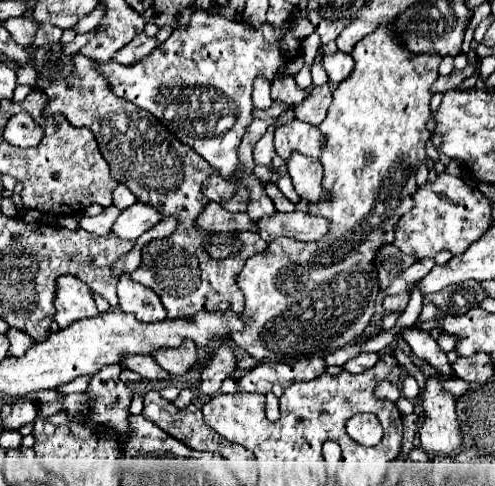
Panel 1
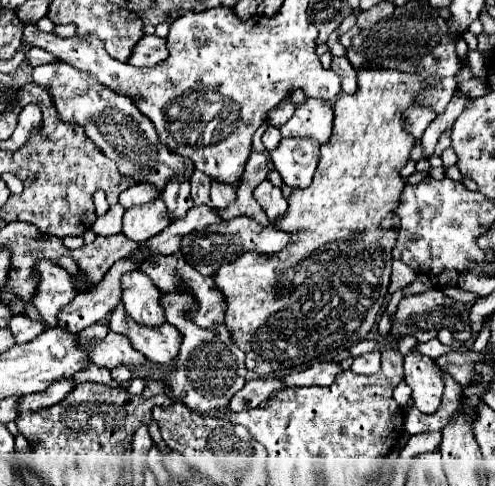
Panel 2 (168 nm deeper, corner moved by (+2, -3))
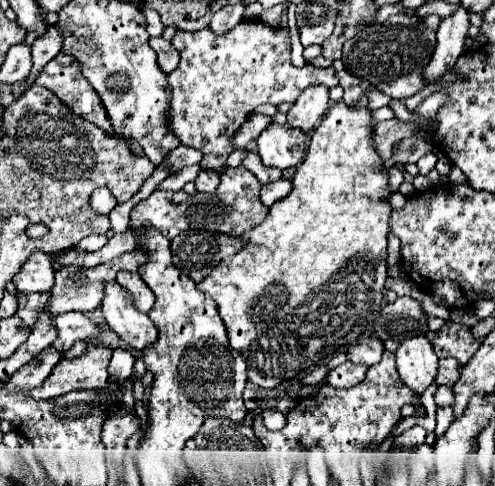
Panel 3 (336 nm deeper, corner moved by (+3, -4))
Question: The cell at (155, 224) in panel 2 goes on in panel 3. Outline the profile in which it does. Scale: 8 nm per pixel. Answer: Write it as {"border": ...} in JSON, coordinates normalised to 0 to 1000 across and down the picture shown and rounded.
{"border":[[[485,337],[477,346],[448,354],[444,383],[436,387],[432,399],[400,395],[400,399],[384,403],[372,391],[364,391],[364,395],[323,395],[323,391],[307,395],[307,403],[299,403],[295,412],[287,412],[271,424],[271,432],[263,440],[263,461],[279,486],[283,486],[283,477],[291,477],[291,465],[307,465],[343,494],[380,469],[485,486],[485,481],[509,473],[513,465],[521,465],[541,440],[541,428],[529,424],[521,395],[525,395],[521,366],[501,346],[493,346]]]}

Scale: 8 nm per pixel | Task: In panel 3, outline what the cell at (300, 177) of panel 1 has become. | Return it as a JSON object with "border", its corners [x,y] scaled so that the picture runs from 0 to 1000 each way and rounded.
{"border":[[[549,251],[517,288],[521,313],[533,342],[566,346],[570,354],[586,354],[610,337],[618,317],[618,288],[614,272],[590,263],[586,255],[558,255]]]}

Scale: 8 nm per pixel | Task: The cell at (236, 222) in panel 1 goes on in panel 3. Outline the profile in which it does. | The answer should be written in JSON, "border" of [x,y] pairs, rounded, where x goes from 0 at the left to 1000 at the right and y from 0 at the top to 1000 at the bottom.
{"border":[[[271,514],[271,519],[251,519],[251,527],[234,527],[222,539],[210,539],[194,551],[170,551],[170,547],[125,547],[113,560],[113,584],[105,597],[105,609],[93,626],[93,638],[105,646],[125,646],[125,642],[178,642],[202,630],[202,617],[210,613],[210,584],[230,584],[234,580],[234,560],[242,556],[263,556],[263,560],[279,560],[283,543],[291,543],[291,535],[299,535],[295,519]]]}

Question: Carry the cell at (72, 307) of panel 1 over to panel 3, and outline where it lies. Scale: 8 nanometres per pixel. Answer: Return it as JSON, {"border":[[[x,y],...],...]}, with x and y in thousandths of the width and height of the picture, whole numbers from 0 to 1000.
{"border":[[[69,519],[57,539],[44,547],[44,556],[28,568],[24,576],[44,605],[61,601],[101,601],[105,605],[105,584],[109,584],[109,551],[105,551],[105,531],[101,523],[89,519]]]}

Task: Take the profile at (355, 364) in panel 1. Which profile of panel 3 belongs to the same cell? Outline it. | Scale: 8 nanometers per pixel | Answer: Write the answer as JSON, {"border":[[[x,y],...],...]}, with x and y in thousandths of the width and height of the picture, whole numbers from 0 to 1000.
{"border":[[[739,695],[739,700],[727,700],[723,708],[703,716],[703,741],[715,745],[715,749],[743,749],[743,753],[752,753],[752,749],[768,745],[772,724],[776,724],[776,712],[772,712],[768,700]]]}

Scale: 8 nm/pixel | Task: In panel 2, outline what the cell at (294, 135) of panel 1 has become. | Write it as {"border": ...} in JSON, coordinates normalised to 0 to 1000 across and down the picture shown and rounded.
{"border":[[[616,204],[600,216],[592,241],[568,261],[572,282],[632,282],[661,294],[673,261],[673,220],[657,204]]]}

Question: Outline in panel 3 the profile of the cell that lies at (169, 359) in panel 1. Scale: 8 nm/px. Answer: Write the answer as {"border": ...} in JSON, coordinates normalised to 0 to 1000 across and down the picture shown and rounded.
{"border":[[[238,584],[214,588],[214,609],[206,617],[206,642],[218,671],[267,716],[291,720],[319,700],[319,679],[299,654],[299,646],[275,642],[263,601]]]}

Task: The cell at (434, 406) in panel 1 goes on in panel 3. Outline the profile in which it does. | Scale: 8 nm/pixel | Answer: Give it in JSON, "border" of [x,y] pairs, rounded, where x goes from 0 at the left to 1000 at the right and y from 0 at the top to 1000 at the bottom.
{"border":[[[861,691],[824,695],[800,720],[808,782],[844,815],[877,790],[885,770],[885,733]]]}

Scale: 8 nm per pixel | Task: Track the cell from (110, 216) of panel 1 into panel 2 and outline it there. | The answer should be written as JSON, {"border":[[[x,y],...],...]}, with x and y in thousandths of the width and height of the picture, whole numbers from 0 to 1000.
{"border":[[[236,418],[208,447],[200,447],[196,459],[184,471],[196,484],[228,484],[228,479],[240,479],[244,475],[244,463],[248,463],[248,438],[253,438],[253,426]]]}

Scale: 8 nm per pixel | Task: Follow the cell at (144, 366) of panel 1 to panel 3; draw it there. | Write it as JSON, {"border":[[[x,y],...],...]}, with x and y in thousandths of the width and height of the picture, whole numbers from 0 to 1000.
{"border":[[[137,642],[109,650],[109,671],[117,675],[117,695],[109,700],[109,716],[117,724],[141,720],[154,704],[190,704],[190,695],[206,683],[182,654],[174,654],[166,642]]]}

